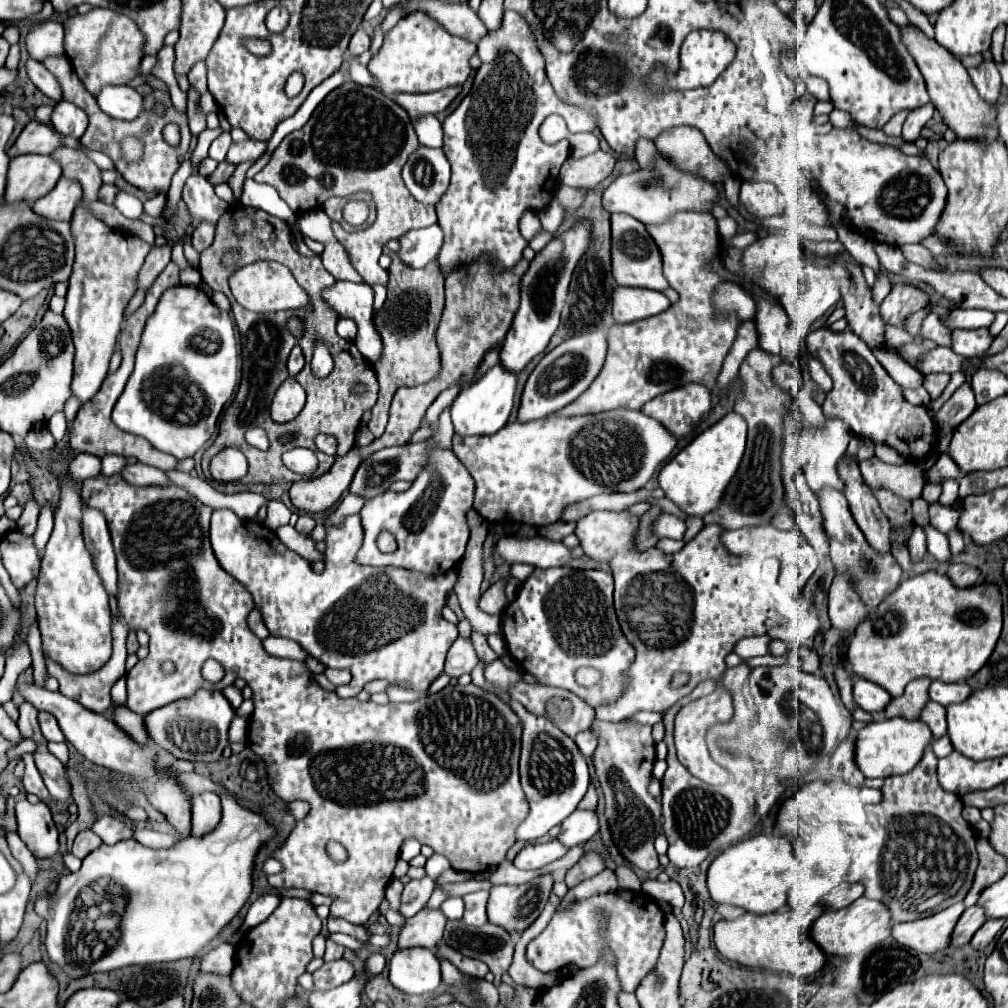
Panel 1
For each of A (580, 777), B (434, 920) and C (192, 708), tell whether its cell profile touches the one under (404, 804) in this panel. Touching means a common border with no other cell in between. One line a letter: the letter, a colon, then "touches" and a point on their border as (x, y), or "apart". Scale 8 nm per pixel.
A: touches (519, 769)
B: apart
C: touches (185, 699)

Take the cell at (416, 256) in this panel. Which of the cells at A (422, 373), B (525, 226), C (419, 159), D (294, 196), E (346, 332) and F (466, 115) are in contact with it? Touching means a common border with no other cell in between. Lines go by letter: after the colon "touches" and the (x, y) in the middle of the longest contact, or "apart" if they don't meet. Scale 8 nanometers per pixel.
A: touches (410, 265)
B: apart
C: apart
D: touches (405, 233)
E: apart
F: touches (443, 239)

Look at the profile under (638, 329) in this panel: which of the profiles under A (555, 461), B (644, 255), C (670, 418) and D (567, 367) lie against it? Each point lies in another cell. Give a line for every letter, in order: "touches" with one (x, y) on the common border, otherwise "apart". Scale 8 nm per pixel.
A: touches (597, 412)
B: touches (660, 253)
C: touches (678, 388)
D: touches (594, 378)

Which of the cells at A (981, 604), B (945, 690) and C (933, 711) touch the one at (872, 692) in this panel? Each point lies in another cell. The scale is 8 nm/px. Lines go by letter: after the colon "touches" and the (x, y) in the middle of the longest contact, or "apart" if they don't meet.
A: touches (876, 683)
B: apart
C: apart

